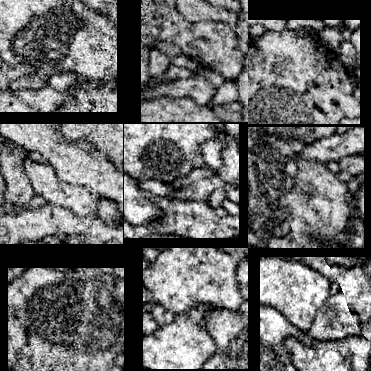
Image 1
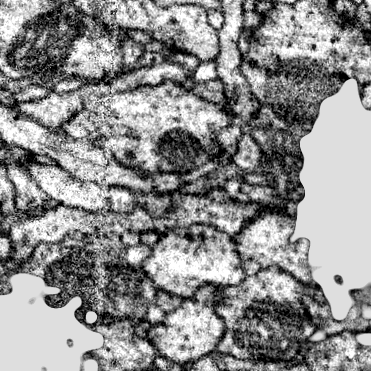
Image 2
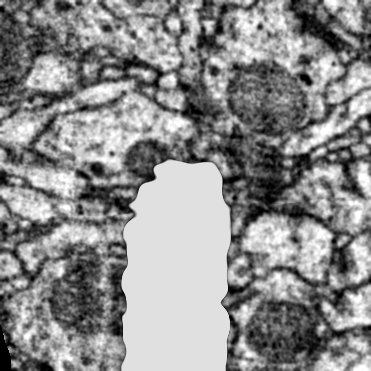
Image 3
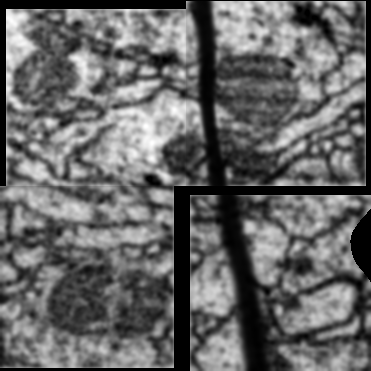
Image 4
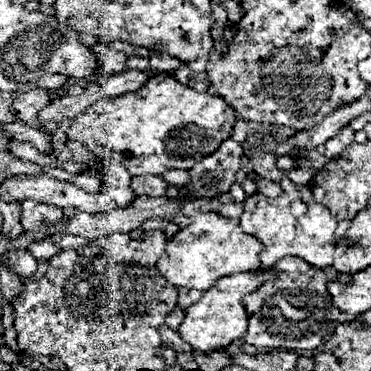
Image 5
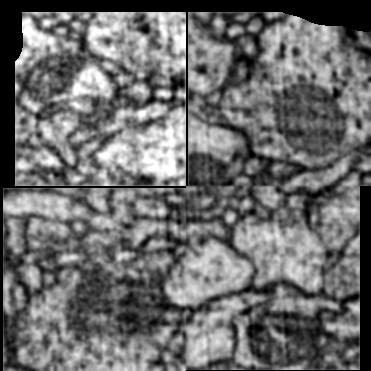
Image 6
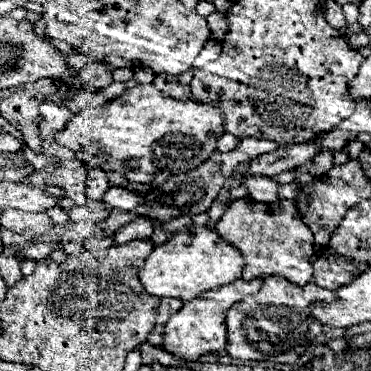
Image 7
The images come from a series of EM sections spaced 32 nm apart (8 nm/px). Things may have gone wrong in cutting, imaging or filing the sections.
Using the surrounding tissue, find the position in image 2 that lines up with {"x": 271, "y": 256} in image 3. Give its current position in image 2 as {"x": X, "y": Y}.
{"x": 265, "y": 254}

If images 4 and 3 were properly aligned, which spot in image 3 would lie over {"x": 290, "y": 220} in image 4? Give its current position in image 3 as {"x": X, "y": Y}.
{"x": 331, "y": 216}

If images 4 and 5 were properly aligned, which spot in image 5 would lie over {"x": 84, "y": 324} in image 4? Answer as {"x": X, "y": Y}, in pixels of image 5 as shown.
{"x": 91, "y": 313}

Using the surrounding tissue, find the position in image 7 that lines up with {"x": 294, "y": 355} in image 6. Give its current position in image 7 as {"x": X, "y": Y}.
{"x": 285, "y": 346}

